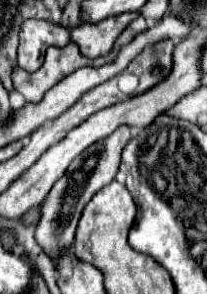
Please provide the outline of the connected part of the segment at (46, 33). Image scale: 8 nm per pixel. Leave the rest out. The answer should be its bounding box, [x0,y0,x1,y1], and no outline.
[17,20,69,72]

